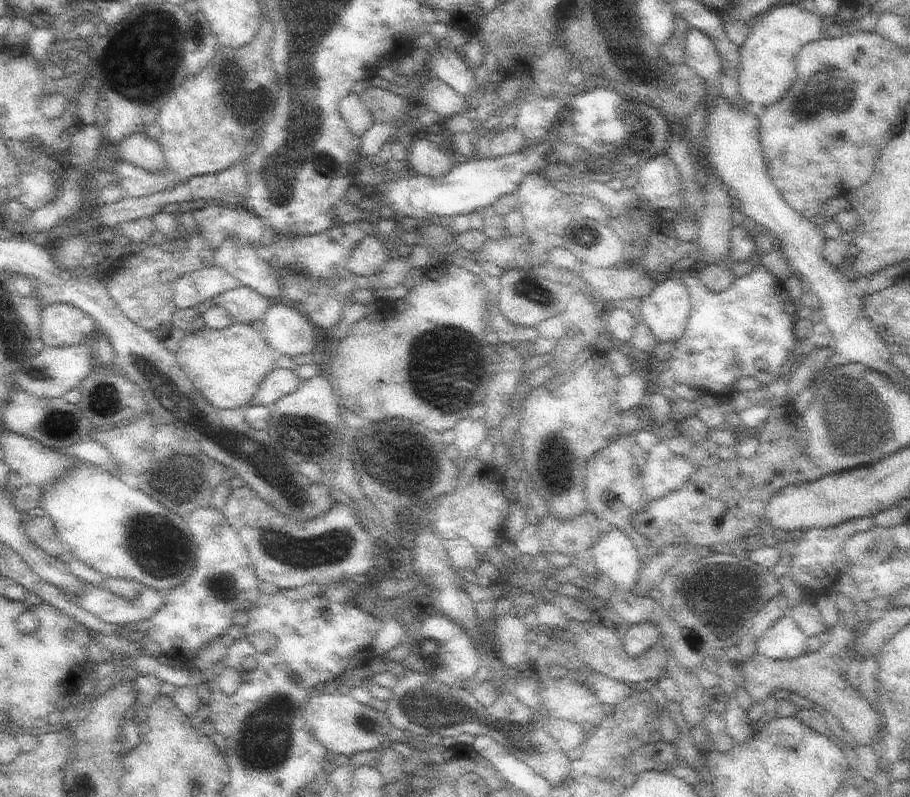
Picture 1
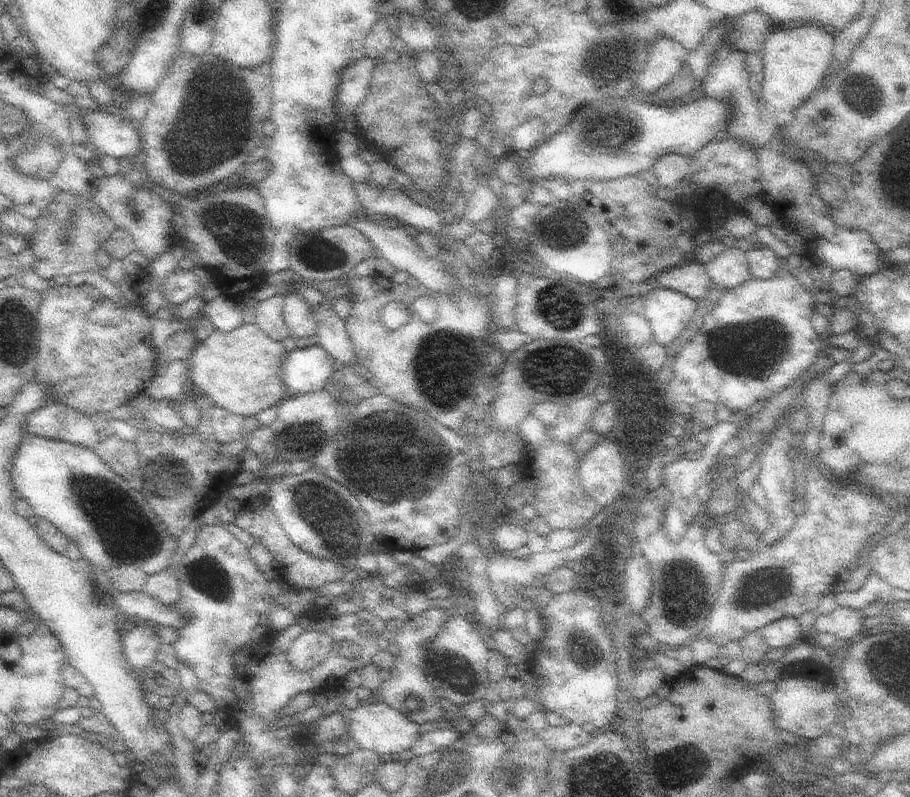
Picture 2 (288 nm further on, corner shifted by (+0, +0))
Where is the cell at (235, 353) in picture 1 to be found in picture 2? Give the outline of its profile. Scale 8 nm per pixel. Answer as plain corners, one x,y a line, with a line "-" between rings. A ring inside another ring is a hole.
241,324
231,332
213,330
197,344
189,358
189,386
209,396
217,408
233,416
257,416
261,410
277,408
277,404
289,396
281,382
281,364
287,354
281,342
269,340
255,324

